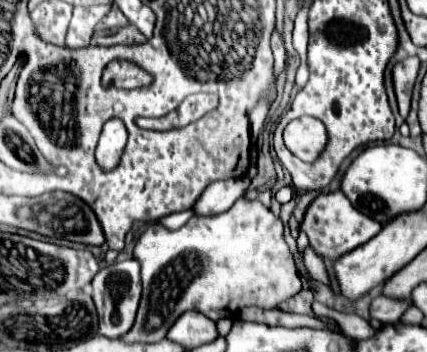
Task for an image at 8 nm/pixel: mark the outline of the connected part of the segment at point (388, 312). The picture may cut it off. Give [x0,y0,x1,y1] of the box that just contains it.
[369,296,411,324]

